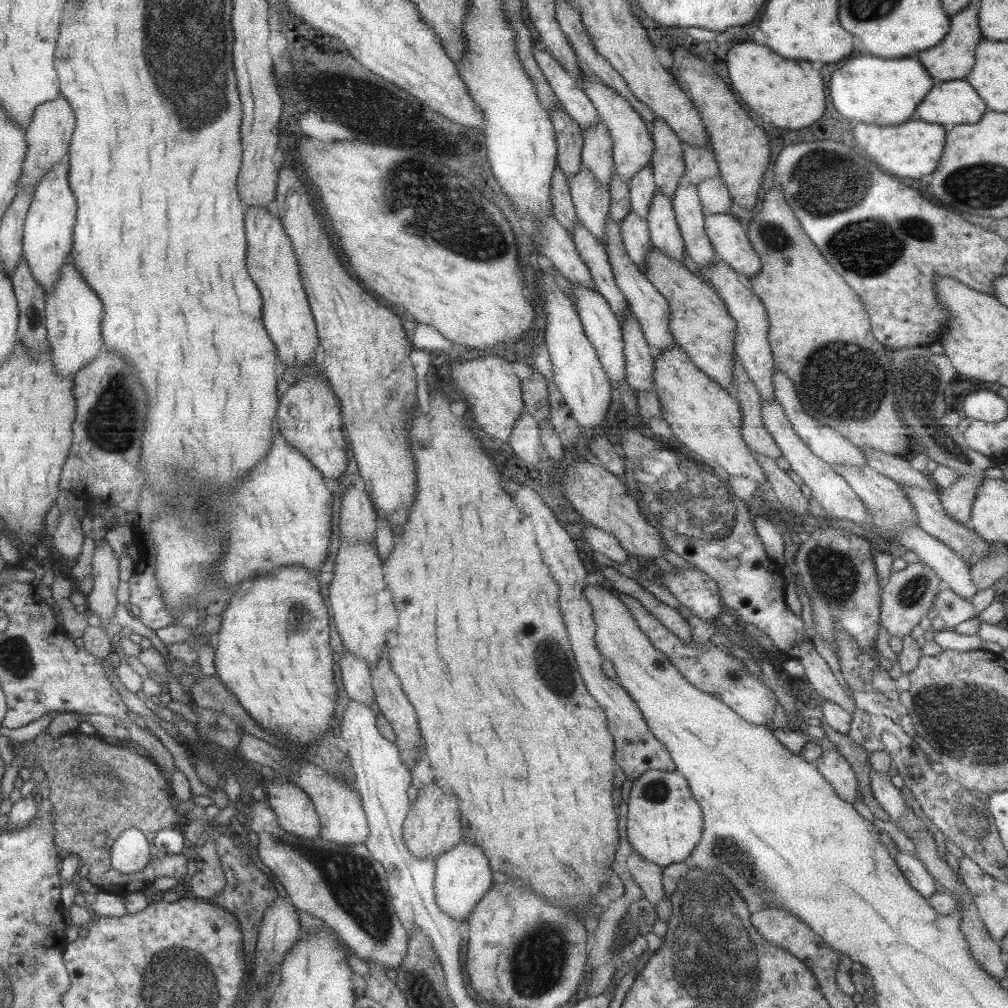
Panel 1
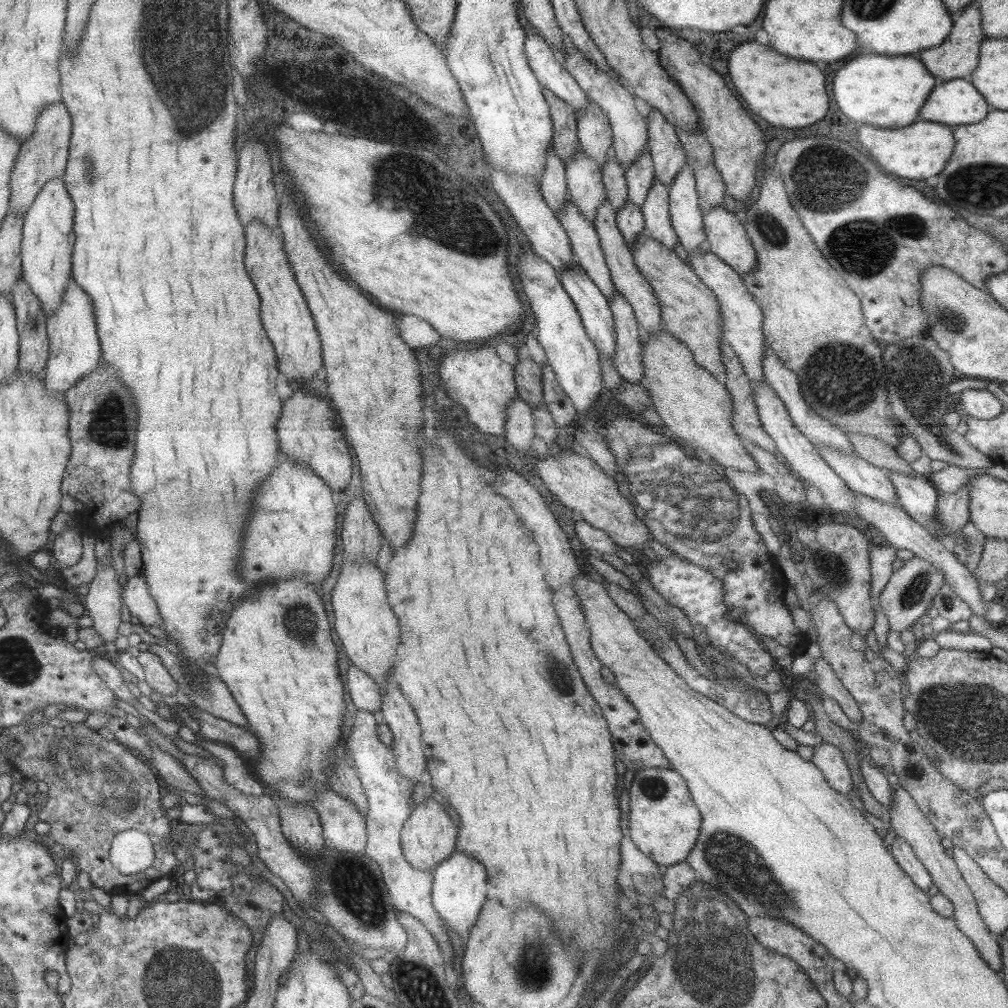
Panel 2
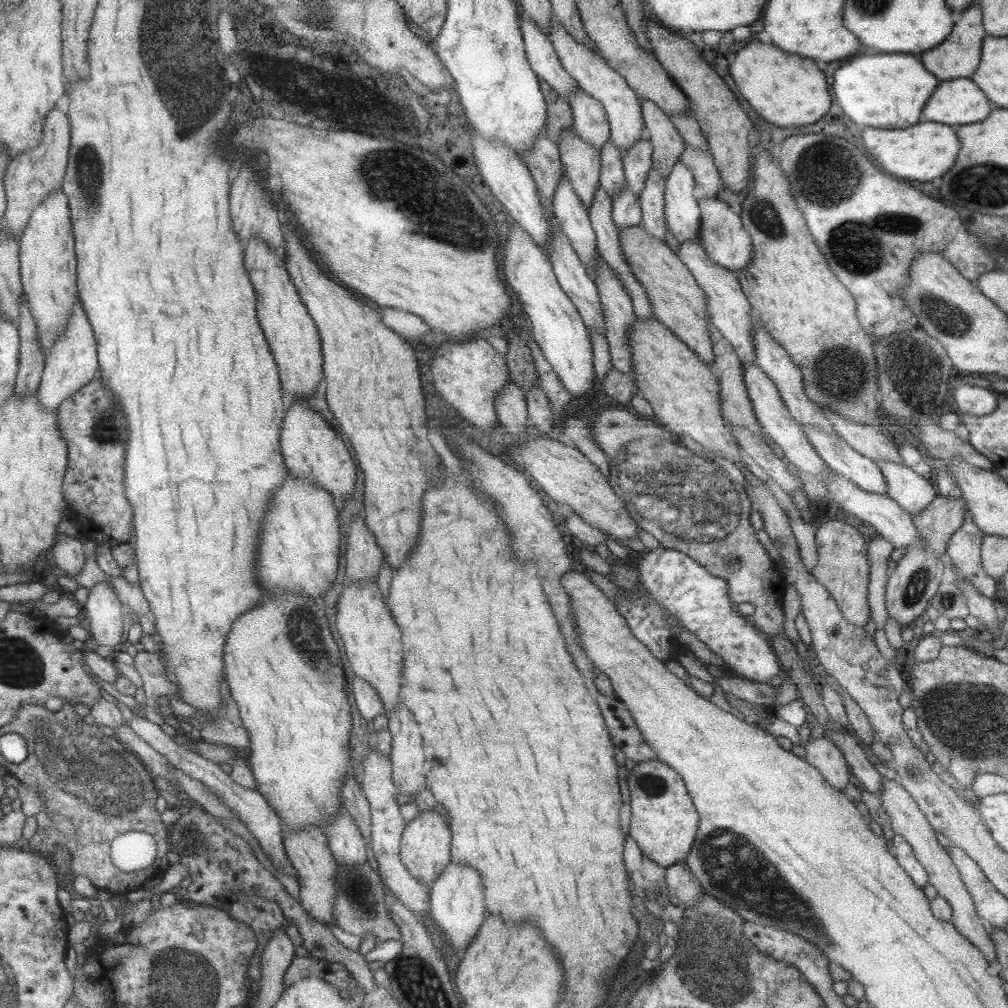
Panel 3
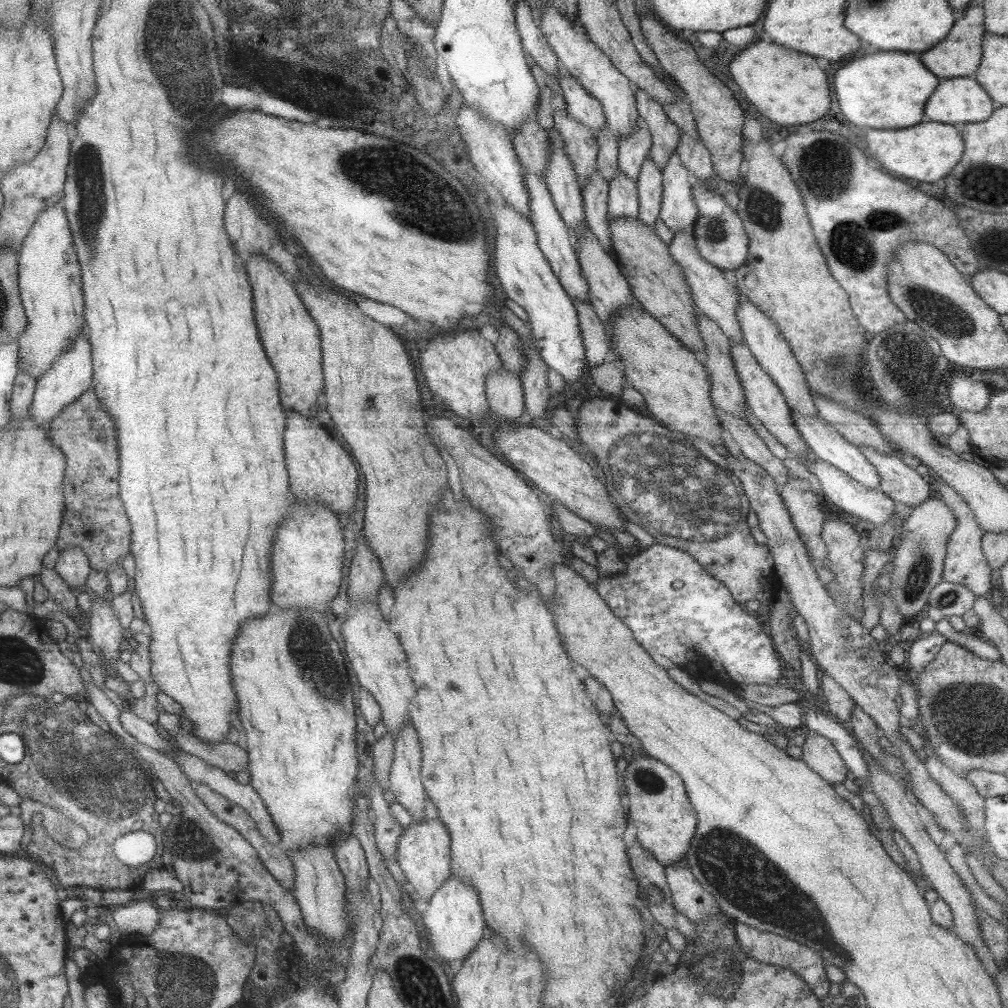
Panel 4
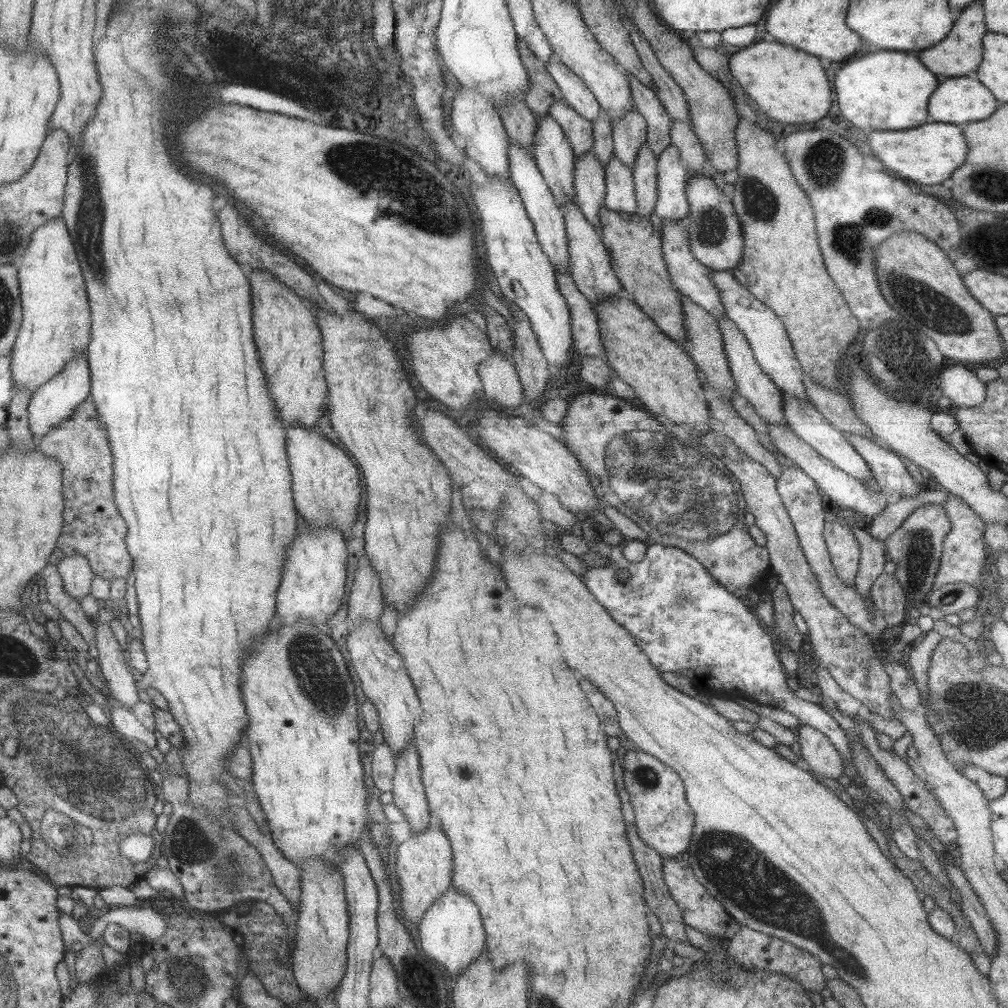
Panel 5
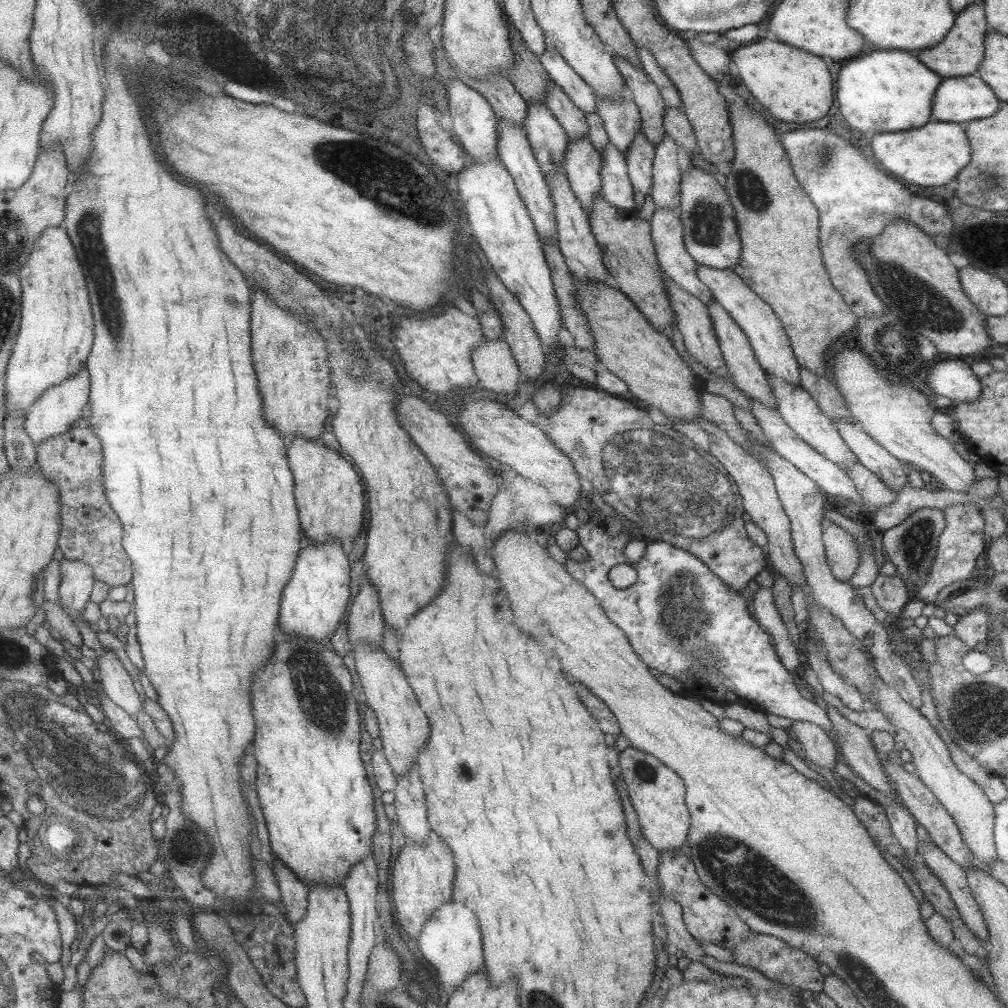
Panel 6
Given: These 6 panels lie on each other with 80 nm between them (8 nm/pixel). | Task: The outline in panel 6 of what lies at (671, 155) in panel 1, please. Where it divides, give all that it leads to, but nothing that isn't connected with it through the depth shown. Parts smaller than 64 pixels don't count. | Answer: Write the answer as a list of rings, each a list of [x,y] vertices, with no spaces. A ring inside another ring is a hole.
[[[612,54],[613,65],[625,81],[627,94],[638,108],[641,117],[640,130],[647,140],[655,146],[665,134],[663,128],[663,114],[665,103],[657,86],[647,78],[643,70],[635,70],[635,67],[623,62],[617,54]]]

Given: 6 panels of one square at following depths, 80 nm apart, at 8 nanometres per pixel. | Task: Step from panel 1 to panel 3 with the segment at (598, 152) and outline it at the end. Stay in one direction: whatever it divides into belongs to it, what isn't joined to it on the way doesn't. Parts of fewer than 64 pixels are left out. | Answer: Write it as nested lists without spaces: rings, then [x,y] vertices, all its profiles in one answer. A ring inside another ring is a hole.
[[[578,87],[568,94],[566,101],[571,108],[571,117],[573,117],[571,126],[574,132],[599,152],[610,136],[602,104]]]

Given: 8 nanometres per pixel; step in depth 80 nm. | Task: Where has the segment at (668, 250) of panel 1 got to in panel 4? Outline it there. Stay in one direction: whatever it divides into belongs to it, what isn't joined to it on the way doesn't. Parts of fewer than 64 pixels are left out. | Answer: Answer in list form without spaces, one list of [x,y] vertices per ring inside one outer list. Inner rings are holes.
[[[648,154],[640,164],[638,171],[639,174],[635,179],[636,194],[638,195],[638,217],[653,229],[661,204],[661,171]]]

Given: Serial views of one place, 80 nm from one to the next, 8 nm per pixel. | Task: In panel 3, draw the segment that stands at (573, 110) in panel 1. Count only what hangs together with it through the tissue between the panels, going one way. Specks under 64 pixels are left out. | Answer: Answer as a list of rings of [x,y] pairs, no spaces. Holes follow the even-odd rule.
[[[521,16],[518,23],[528,66],[538,80],[543,80],[547,86],[567,98],[577,88],[575,80],[561,67],[545,32],[527,16]]]

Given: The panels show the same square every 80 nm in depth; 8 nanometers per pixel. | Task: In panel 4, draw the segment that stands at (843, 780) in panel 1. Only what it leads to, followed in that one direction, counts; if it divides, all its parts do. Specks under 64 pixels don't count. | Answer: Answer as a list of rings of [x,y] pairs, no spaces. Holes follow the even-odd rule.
[[[805,729],[801,746],[801,760],[823,780],[833,784],[841,783],[847,776],[847,767],[833,745],[820,734]]]

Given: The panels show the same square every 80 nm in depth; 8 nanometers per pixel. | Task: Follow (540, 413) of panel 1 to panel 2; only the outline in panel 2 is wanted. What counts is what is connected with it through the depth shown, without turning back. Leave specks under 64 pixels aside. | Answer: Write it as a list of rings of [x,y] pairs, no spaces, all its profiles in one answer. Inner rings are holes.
[[[517,357],[516,364],[512,366],[516,392],[523,402],[530,408],[543,403],[541,393],[541,369],[534,361],[526,357]]]

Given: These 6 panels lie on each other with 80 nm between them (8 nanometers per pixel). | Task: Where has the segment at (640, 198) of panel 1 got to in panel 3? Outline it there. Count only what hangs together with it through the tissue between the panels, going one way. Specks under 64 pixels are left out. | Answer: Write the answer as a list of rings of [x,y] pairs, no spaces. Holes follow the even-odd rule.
[[[636,140],[622,156],[623,174],[626,186],[635,198],[643,190],[645,177],[649,167],[652,166],[652,146],[648,140]]]

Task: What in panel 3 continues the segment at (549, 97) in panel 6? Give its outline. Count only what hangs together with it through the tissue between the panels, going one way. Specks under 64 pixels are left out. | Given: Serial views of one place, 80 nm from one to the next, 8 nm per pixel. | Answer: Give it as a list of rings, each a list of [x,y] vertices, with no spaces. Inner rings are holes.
[[[571,126],[559,136],[558,153],[575,196],[588,209],[599,186],[599,152],[574,132]]]

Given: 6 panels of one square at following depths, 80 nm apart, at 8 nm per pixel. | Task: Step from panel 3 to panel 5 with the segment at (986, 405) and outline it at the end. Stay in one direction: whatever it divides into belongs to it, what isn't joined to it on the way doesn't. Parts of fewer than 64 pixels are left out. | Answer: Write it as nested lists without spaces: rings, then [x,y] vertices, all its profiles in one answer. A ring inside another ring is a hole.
[[[963,365],[945,366],[937,375],[938,388],[943,396],[957,407],[976,407],[985,398],[985,385]]]

